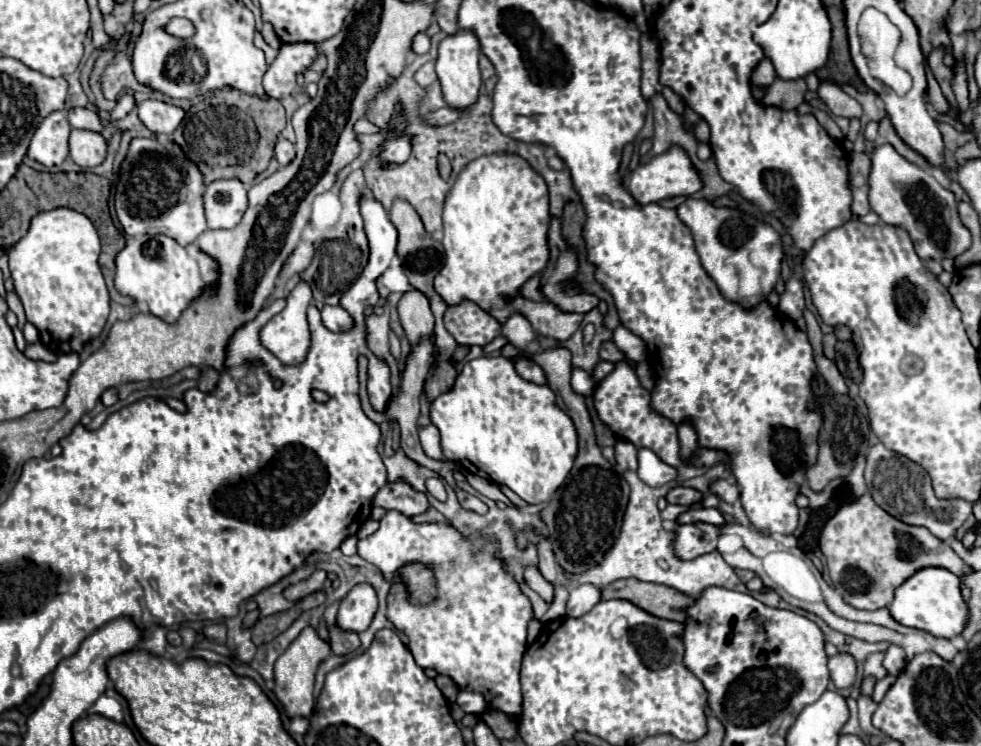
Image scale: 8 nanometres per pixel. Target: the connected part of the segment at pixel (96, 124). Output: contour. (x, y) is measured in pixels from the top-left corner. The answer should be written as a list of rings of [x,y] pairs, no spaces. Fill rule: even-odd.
[[[72,107],[66,113],[68,123],[76,129],[90,129],[90,131],[100,131],[100,117],[96,111],[90,109],[82,109],[82,107]]]

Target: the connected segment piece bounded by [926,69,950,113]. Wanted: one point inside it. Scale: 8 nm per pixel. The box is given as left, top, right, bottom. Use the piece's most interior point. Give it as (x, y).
(939, 103)

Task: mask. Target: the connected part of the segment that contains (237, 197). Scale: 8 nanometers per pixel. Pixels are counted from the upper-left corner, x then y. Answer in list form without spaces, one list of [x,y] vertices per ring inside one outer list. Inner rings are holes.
[[[218,179],[206,187],[204,209],[210,229],[230,229],[234,227],[246,207],[248,188],[238,179]]]

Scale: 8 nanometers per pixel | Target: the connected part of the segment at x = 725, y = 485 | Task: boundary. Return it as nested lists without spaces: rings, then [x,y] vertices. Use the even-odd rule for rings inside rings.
[[[726,479],[714,481],[712,487],[710,487],[710,491],[712,491],[714,495],[718,495],[720,499],[724,499],[726,503],[730,503],[730,505],[738,503],[738,499],[740,499],[740,489],[738,489],[738,485],[736,485],[736,483],[730,483],[730,481],[726,481]]]

